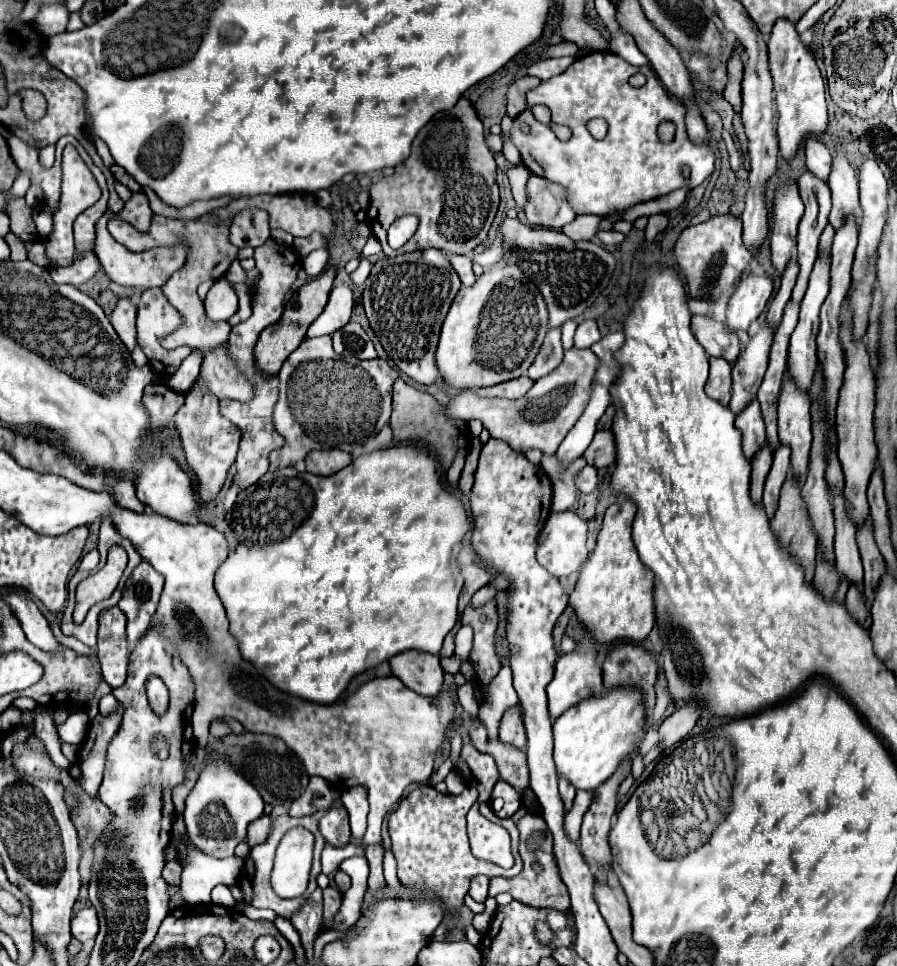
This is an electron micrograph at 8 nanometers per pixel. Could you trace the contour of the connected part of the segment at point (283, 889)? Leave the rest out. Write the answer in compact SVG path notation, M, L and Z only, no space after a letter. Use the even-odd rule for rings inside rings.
M304 827L290 829L278 849L271 872L272 888L284 899L302 896L310 876L314 835Z

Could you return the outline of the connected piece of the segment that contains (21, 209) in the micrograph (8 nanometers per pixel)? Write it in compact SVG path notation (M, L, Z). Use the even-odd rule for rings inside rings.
M16 199L8 207L8 217L10 217L10 231L20 237L22 241L32 241L38 237L36 225L32 221L32 207L24 203L24 199Z

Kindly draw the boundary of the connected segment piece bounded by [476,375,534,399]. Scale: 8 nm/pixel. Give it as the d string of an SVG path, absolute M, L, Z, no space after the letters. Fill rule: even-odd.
M522 375L514 381L508 383L500 383L500 385L492 385L492 387L484 387L478 389L476 393L480 397L506 397L506 399L520 399L528 393L528 389L534 385L534 381L528 375Z

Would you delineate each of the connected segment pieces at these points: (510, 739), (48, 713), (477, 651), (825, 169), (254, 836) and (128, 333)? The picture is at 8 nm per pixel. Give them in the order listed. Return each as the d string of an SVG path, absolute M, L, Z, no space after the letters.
M518 705L506 709L502 723L500 723L500 741L516 749L526 747L526 731L524 731L524 723L522 723Z
M37 705L35 709L34 734L43 741L53 763L59 768L69 769L72 764L60 750L59 736L52 719L52 711L51 707Z
M488 601L480 609L472 609L468 605L462 615L462 623L472 625L474 629L474 647L470 651L470 661L478 669L478 681L486 685L500 671L500 659L494 651L494 633L498 627L496 603Z
M810 137L806 141L806 165L808 165L810 173L814 173L824 183L828 183L828 175L830 175L830 167L832 167L832 155L824 147L824 143L820 143L814 137Z
M262 815L260 819L256 819L254 823L250 823L248 825L248 845L250 847L254 847L254 845L260 845L260 843L264 843L266 841L266 837L268 837L268 831L270 831L270 817L266 817L266 815Z
M118 299L118 305L112 311L110 323L114 325L118 337L128 347L128 351L134 351L136 347L136 305L130 299Z

